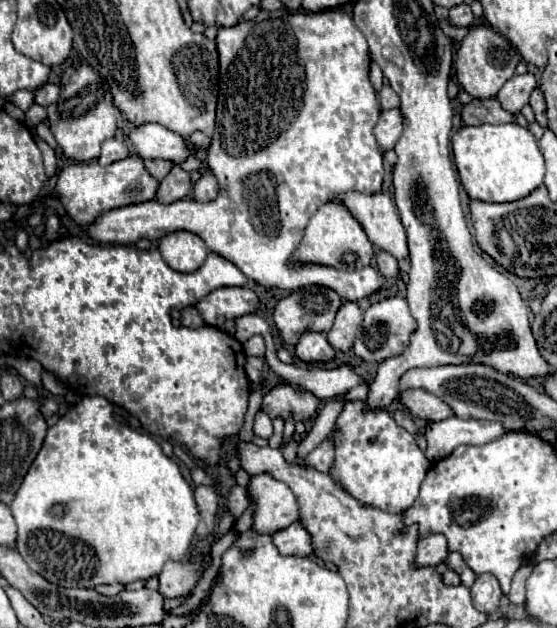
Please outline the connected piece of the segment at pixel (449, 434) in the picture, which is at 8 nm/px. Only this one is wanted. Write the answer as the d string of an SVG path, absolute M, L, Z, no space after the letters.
M453 416L441 422L431 422L425 428L427 436L425 456L431 462L439 462L461 444L487 444L509 432L517 430L507 430L503 428L503 424L489 420L461 420Z

